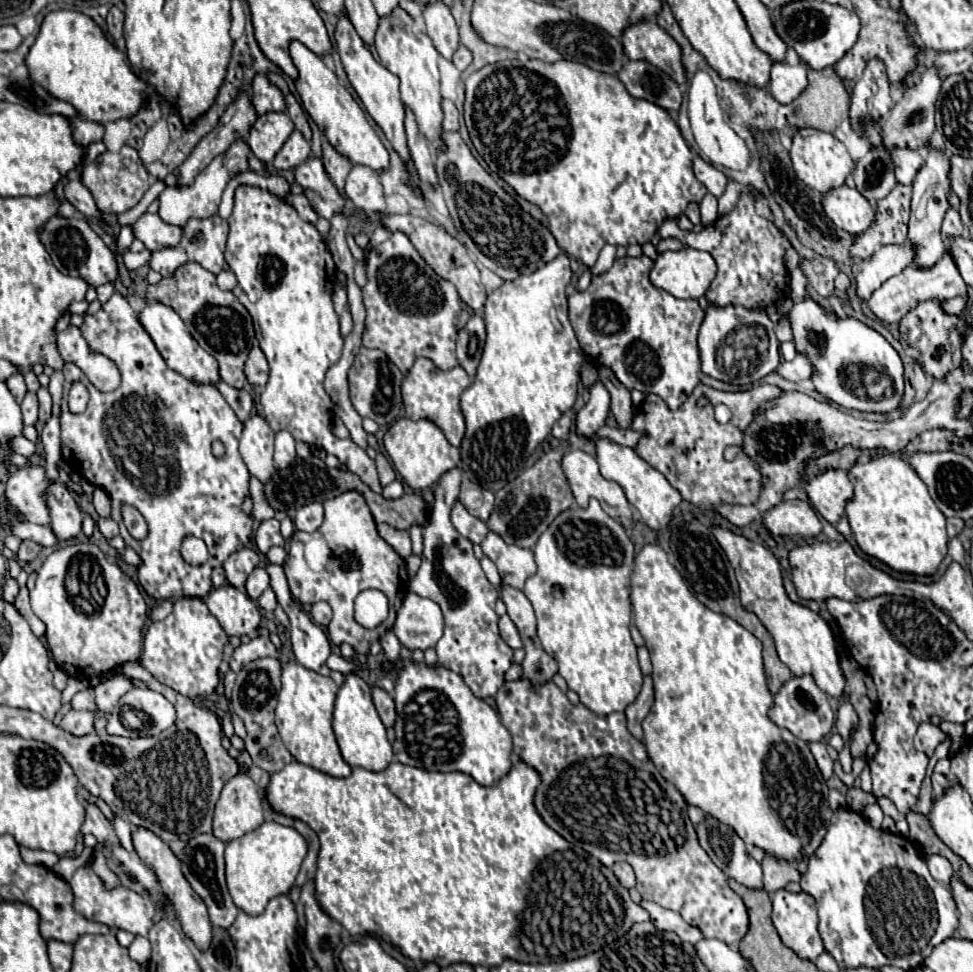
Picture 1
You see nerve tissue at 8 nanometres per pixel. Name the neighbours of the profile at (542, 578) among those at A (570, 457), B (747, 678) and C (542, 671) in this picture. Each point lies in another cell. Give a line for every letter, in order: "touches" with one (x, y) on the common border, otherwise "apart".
A: touches (604, 510)
B: touches (629, 588)
C: touches (550, 655)

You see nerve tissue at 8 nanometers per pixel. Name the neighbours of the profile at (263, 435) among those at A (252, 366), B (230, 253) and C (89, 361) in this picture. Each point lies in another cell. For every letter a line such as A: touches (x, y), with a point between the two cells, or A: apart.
A: apart
B: touches (267, 422)
C: apart

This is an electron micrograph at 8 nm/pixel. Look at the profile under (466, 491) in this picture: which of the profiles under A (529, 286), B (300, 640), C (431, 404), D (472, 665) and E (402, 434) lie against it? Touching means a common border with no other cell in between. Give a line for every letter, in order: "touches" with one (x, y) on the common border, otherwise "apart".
A: touches (480, 485)
B: apart
C: apart
D: touches (459, 488)
E: apart

